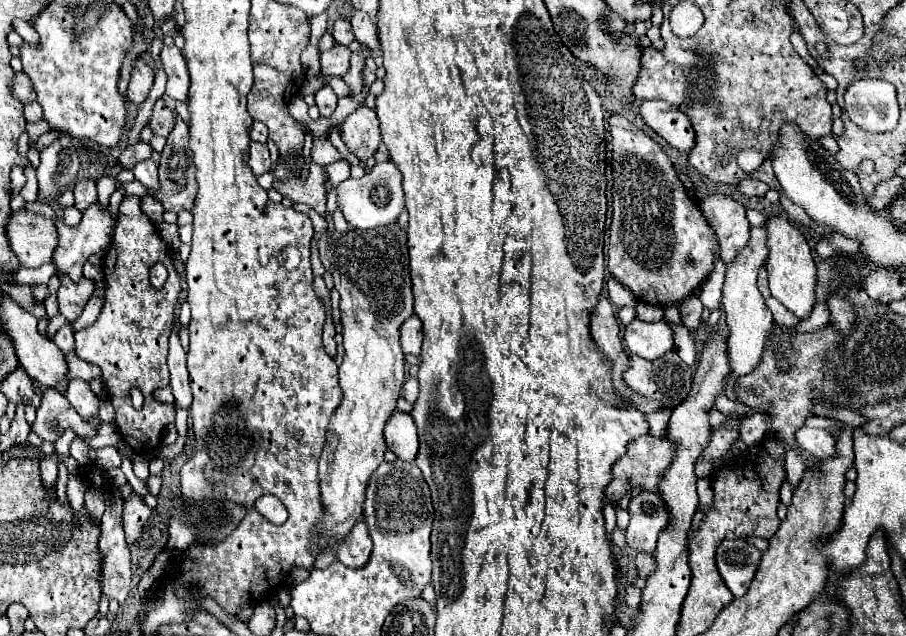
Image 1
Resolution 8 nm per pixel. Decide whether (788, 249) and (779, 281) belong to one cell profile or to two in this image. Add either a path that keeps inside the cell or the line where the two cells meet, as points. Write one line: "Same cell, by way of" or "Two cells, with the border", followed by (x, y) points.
Same cell, by way of (782, 265)

